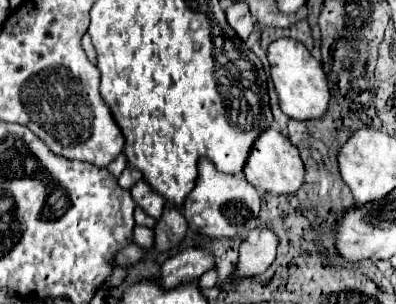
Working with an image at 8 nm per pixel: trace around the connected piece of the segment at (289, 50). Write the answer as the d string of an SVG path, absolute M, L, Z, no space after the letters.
M276 39L268 47L268 61L270 61L270 77L274 83L274 89L278 93L280 109L298 121L318 119L328 109L328 85L326 75L322 71L320 61L316 61L310 51L296 39Z

